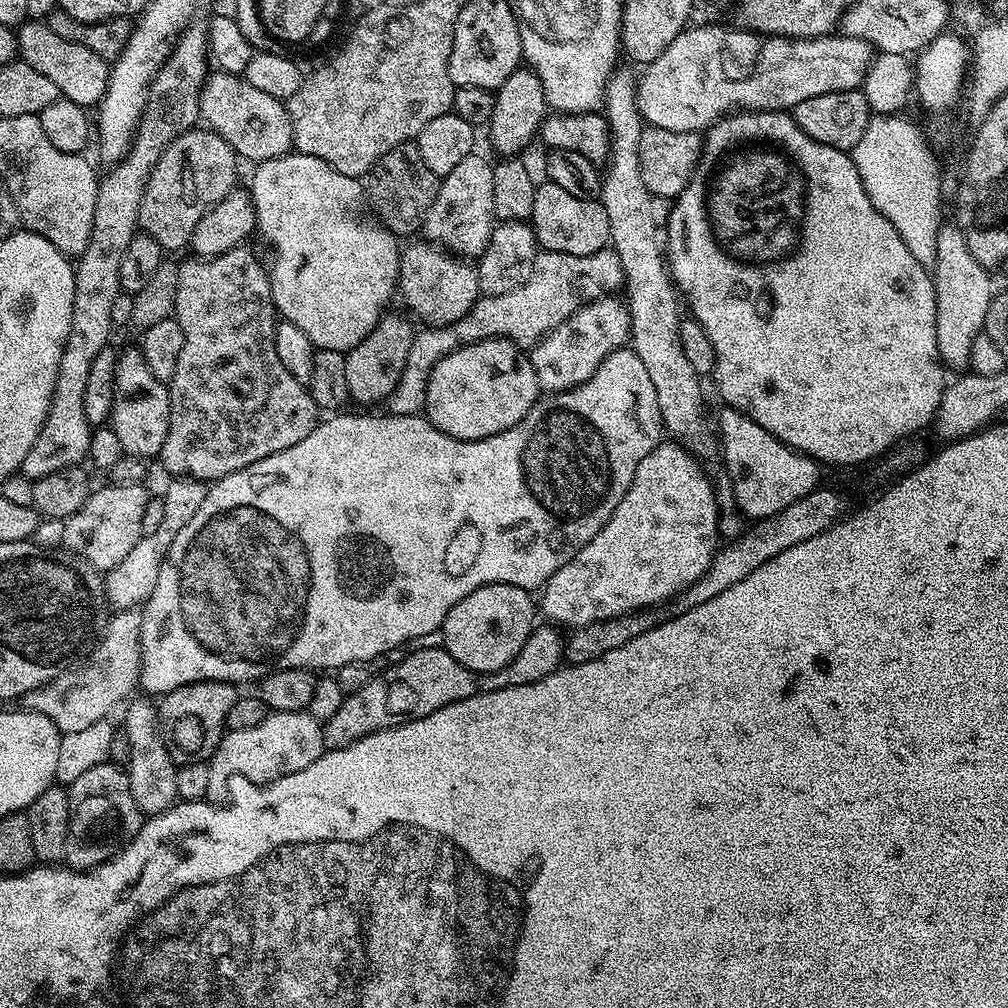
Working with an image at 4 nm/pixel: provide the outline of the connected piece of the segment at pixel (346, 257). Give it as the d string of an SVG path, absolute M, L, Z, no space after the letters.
M293 151L287 156L279 156L273 160L259 161L256 173L252 176L252 188L250 187L250 195L252 198L252 208L256 212L256 227L259 235L264 235L268 239L270 247L276 251L276 257L270 263L270 279L272 281L272 303L279 315L283 319L288 320L294 326L298 326L298 330L302 330L302 334L306 334L306 338L310 338L313 349L334 350L335 352L347 353L354 346L358 346L358 342L362 342L362 338L366 338L366 334L370 334L370 330L374 330L374 326L379 322L381 316L385 315L388 299L395 297L398 292L398 281L400 279L400 253L402 251L401 241L395 232L388 231L383 224L375 219L360 216L366 212L366 188L363 183L355 176L347 176L346 174L338 174L329 167L326 162L322 162L322 158L314 158L307 156L298 151Z

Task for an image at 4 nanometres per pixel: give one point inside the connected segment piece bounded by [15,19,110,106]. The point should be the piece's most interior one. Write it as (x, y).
(81, 77)

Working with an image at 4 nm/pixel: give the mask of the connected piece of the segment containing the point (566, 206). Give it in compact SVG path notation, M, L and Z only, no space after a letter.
M551 182L537 183L530 223L537 245L546 252L585 256L607 248L610 244L610 222L599 199L574 198L574 194L569 194L567 190L562 190L562 186Z

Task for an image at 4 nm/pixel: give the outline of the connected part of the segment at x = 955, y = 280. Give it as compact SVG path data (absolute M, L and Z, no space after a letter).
M944 222L940 225L936 267L931 269L930 275L936 295L936 337L940 360L945 369L967 369L974 338L982 334L986 310L990 310L994 289L988 277L991 276L989 269L981 266L978 258L970 254L970 246L966 246L966 238L955 223Z

